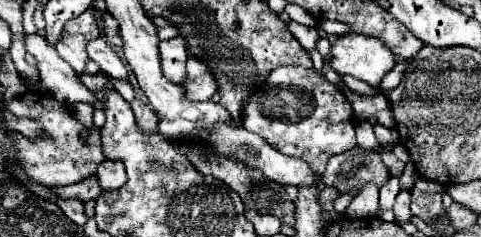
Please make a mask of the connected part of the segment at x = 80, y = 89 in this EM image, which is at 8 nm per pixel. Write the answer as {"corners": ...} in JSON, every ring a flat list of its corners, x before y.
{"corners":[[24,33,24,45,26,45,26,51,32,53,38,61,36,67,40,71,42,91,48,91,50,95,54,95,56,99,60,99,64,103,84,101,84,103,98,105,98,103,94,103,96,95,90,93,82,85,78,75,68,67,68,63,64,59,60,59,56,49,50,47,44,37,40,37,36,33,32,33,32,35]]}

